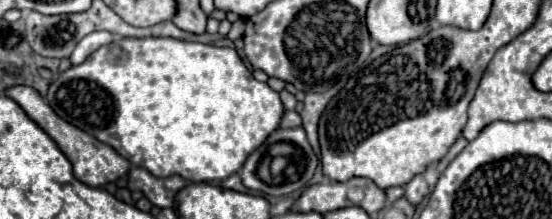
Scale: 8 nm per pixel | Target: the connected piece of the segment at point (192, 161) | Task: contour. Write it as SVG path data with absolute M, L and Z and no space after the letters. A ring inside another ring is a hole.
M123 38L123 40L115 40L107 46L101 46L83 64L71 66L69 70L61 72L59 78L55 82L51 82L45 100L59 118L89 132L99 142L111 146L117 154L127 158L133 166L141 166L159 178L177 174L177 176L185 178L187 182L213 182L213 180L225 180L231 174L235 174L243 166L245 158L257 146L261 146L261 142L265 142L265 138L279 126L279 120L285 112L285 108L279 100L279 94L275 90L271 90L267 84L255 80L251 70L243 64L243 60L239 58L239 54L233 48L207 46L207 44L199 44L199 42L183 42L183 40L175 40L175 38Z

